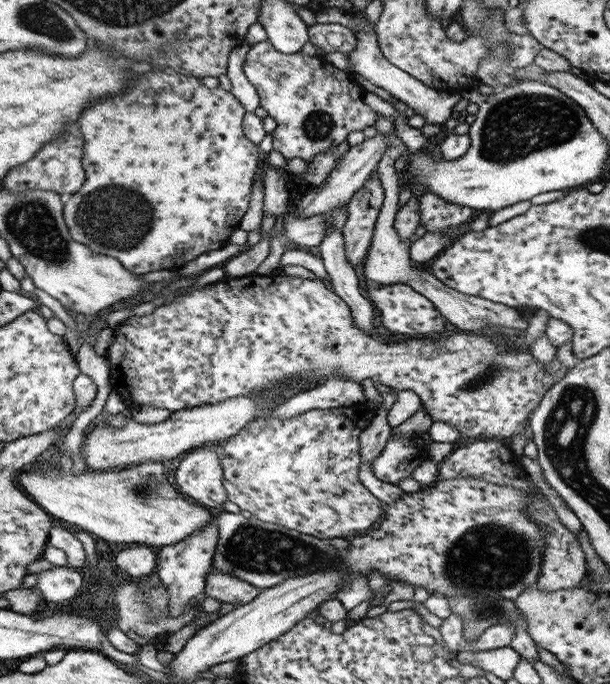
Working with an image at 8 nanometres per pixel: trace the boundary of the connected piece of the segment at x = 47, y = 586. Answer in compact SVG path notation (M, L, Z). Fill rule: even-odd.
M55 567L36 574L36 584L41 595L49 602L71 600L83 586L83 577L75 568Z

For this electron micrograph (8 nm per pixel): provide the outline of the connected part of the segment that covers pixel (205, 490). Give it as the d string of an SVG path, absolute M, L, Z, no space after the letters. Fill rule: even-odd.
M221 443L205 444L191 450L174 470L176 492L193 504L215 508L227 499L221 485L222 468L217 456Z

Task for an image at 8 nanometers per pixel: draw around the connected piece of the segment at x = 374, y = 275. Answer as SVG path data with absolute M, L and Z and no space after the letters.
M378 114L373 126L377 133L386 139L387 147L383 149L383 155L381 155L379 161L375 163L374 168L376 174L379 176L381 188L383 188L383 202L381 203L381 209L379 209L377 219L375 219L371 242L366 250L367 255L363 260L362 267L365 279L373 280L373 282L378 282L382 285L407 284L411 290L415 290L415 292L418 292L421 296L425 296L427 300L430 300L433 306L441 313L441 316L446 318L453 326L456 326L459 331L466 333L482 332L485 325L495 325L497 327L519 329L524 332L529 323L529 317L519 314L515 308L509 308L509 306L499 304L499 302L489 302L489 300L483 300L483 298L477 298L477 296L473 297L461 294L441 284L431 273L427 273L427 271L409 263L408 248L415 239L420 237L422 231L416 230L409 239L401 239L401 237L395 233L395 229L393 229L395 213L398 209L397 196L401 186L398 173L398 161L400 156L409 154L409 148L401 143L394 135L392 136L393 133L391 130L394 130L394 124L391 118Z

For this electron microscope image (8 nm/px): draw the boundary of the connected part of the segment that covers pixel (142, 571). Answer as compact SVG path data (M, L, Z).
M130 544L115 555L114 562L130 576L145 578L155 570L155 549L147 545Z

